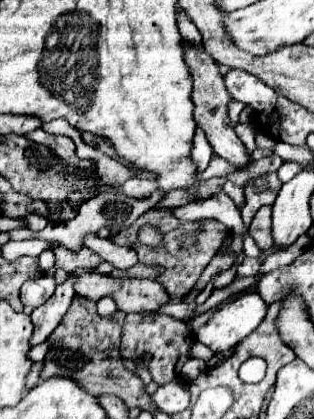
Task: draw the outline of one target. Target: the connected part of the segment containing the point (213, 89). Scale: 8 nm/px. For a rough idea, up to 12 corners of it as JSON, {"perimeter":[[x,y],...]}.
{"perimeter":[[181,42],[193,76],[195,122],[215,156],[247,166],[249,154],[229,124],[233,96],[219,64]]}

